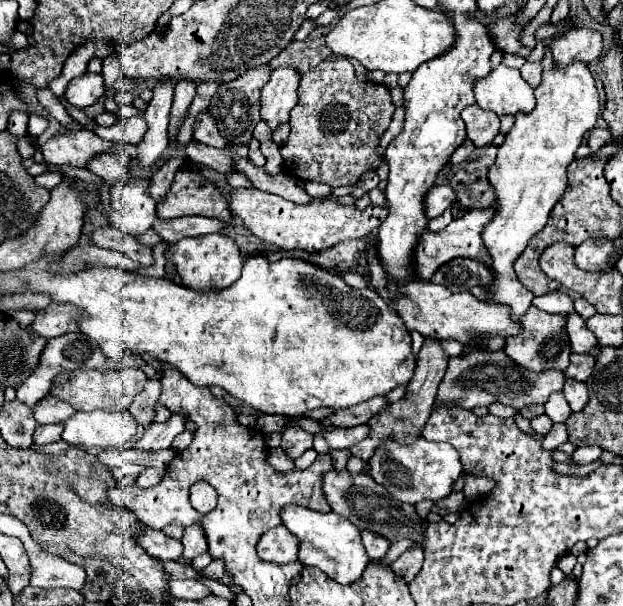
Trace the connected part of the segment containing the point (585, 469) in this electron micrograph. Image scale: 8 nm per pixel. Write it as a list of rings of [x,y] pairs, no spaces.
[[[599,460],[593,462],[593,464],[587,464],[587,466],[571,466],[571,464],[559,464],[555,462],[555,470],[559,470],[559,474],[569,474],[569,476],[585,476],[585,474],[591,474],[593,470],[599,468]]]

